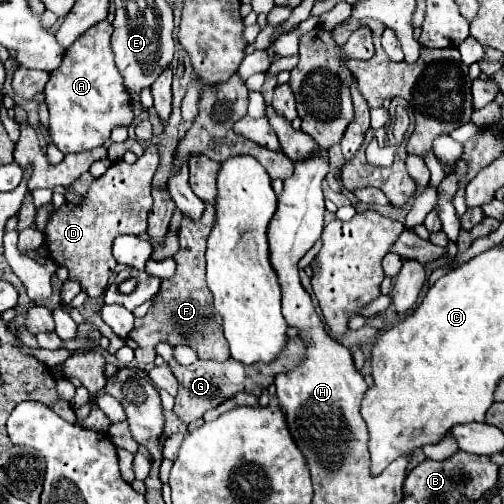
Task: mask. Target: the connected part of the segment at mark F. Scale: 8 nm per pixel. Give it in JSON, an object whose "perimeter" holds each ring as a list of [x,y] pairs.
{"perimeter":[[[204,203],[204,215],[194,221],[184,215],[182,225],[178,229],[180,251],[174,255],[178,269],[170,279],[164,279],[160,285],[158,295],[154,297],[148,313],[142,319],[134,321],[134,329],[130,331],[130,339],[136,341],[136,361],[138,363],[154,363],[156,359],[156,345],[168,343],[188,345],[198,353],[198,359],[212,359],[212,361],[226,361],[228,359],[228,341],[224,339],[224,329],[220,323],[220,315],[212,311],[212,293],[206,287],[206,239],[210,235],[214,223],[214,205]]]}

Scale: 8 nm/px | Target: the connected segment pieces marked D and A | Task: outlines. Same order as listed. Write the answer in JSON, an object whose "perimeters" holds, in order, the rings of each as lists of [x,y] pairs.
{"perimeters":[[[[148,145],[144,155],[138,157],[136,163],[126,163],[122,159],[114,161],[108,171],[96,179],[88,193],[82,197],[80,205],[74,205],[74,203],[64,203],[56,215],[52,215],[52,219],[48,221],[46,225],[46,231],[44,231],[44,237],[46,237],[46,249],[48,249],[48,255],[54,263],[58,263],[60,267],[66,267],[68,269],[68,279],[76,279],[82,287],[82,291],[88,295],[88,297],[100,297],[116,269],[116,259],[112,257],[112,241],[122,235],[122,233],[144,233],[148,229],[148,223],[146,223],[146,217],[148,217],[148,211],[152,207],[152,195],[150,195],[150,187],[152,187],[152,177],[158,169],[158,147],[156,145]]],[[[102,21],[76,39],[64,53],[62,65],[50,73],[50,81],[46,83],[44,95],[50,109],[50,137],[64,155],[100,147],[114,127],[130,127],[134,121],[130,95],[114,65],[110,45],[112,31],[114,27]]]]}

